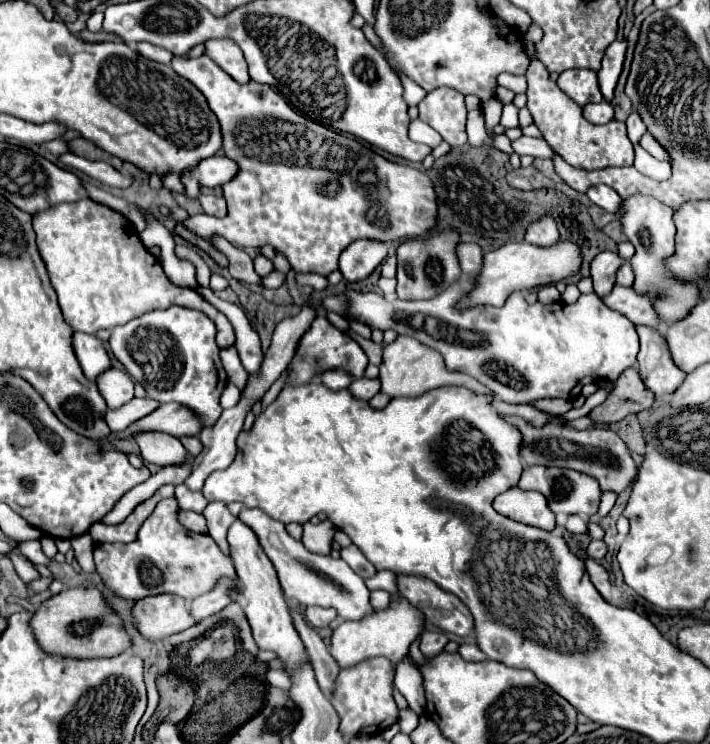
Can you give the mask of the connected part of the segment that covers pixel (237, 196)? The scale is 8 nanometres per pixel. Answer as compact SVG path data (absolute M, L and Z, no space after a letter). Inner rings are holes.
M204 55L196 59L174 57L172 69L196 85L206 97L222 129L222 149L226 157L238 165L236 177L222 185L224 199L228 203L228 215L222 219L210 215L192 217L192 229L196 235L210 239L212 233L216 233L240 247L272 245L288 257L294 271L328 277L338 269L340 253L354 239L394 241L422 237L434 227L436 195L432 193L432 181L428 181L428 175L420 169L392 163L380 153L368 149L368 145L344 137L316 121L304 119L292 111L284 97L270 85L260 85L254 81L240 85Z

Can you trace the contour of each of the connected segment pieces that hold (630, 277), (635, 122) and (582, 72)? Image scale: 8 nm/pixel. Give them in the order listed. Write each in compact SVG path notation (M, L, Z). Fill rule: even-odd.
M624 263L624 265L618 269L616 283L618 283L618 285L624 285L624 287L632 287L632 283L634 283L634 273L632 273L630 263Z
M632 113L632 115L628 117L626 125L628 125L628 137L630 137L630 141L632 141L634 145L638 145L640 139L642 139L642 135L646 133L646 125L640 121L640 115L638 115L638 113Z
M568 69L560 73L558 87L580 107L586 103L600 103L602 93L598 87L598 77L594 71L588 69Z

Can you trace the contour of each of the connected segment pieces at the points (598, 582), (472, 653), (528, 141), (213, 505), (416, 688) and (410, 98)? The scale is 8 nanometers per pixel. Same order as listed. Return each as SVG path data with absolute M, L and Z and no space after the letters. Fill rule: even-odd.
M588 559L588 561L586 561L586 569L588 569L590 581L592 581L592 585L598 589L598 593L600 593L602 597L610 599L610 597L612 597L612 593L610 593L608 571L606 571L602 565L598 565L596 561L592 561L592 559Z
M466 643L466 645L460 645L460 649L458 649L460 653L462 653L462 657L464 659L470 659L470 661L486 661L488 657L480 651L480 647L478 645L474 645L474 643Z
M520 137L512 141L512 149L518 155L532 155L532 157L546 157L552 159L554 151L544 139L534 139L534 137Z
M210 501L202 513L208 521L208 531L212 539L218 543L222 553L228 553L228 541L226 541L226 531L228 527L236 521L236 517L228 511L226 503L222 501Z
M406 655L404 661L400 661L398 673L396 673L396 679L394 679L394 685L406 697L408 707L412 711L416 711L418 715L422 715L424 713L424 707L426 707L424 687L422 687L422 675L416 669L416 665L412 663L410 655Z
M398 73L398 75L400 75L402 85L404 85L404 99L406 99L406 103L408 103L410 107L418 105L418 103L424 99L426 91L424 91L420 85L412 83L412 81L410 81L410 77L406 77L406 75L402 75L402 73Z

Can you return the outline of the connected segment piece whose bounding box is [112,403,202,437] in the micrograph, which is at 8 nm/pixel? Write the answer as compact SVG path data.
M164 403L160 409L156 409L156 413L150 413L150 417L132 423L124 433L112 433L112 437L130 437L132 433L144 429L184 437L184 435L198 435L202 431L202 423L192 409L178 403Z

